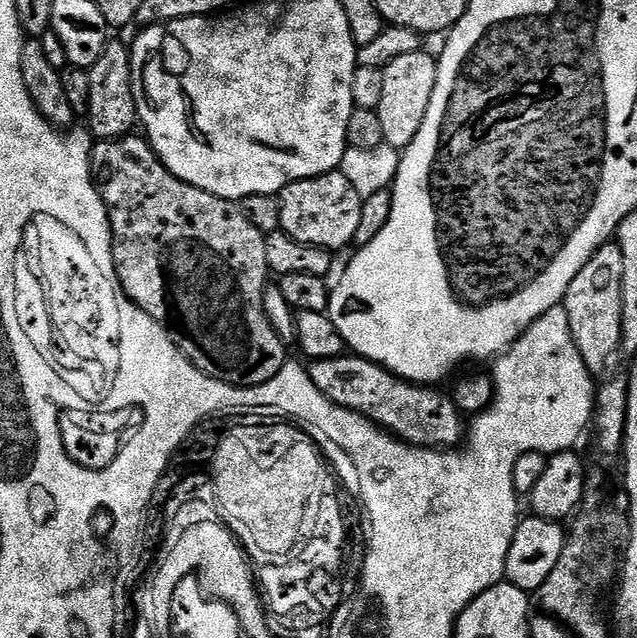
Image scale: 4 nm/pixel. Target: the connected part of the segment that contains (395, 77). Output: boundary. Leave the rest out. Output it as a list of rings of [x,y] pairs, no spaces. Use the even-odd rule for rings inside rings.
[[[423,49],[416,53],[408,53],[405,57],[396,57],[396,61],[392,61],[387,67],[382,68],[382,72],[384,73],[384,90],[382,90],[382,99],[380,100],[377,113],[380,117],[380,125],[384,128],[384,143],[388,144],[389,147],[404,149],[414,140],[416,133],[420,133],[420,125],[424,125],[424,117],[428,114],[428,105],[432,102],[432,89],[436,89],[436,73],[438,72],[438,60],[433,54],[430,56],[428,51]]]

